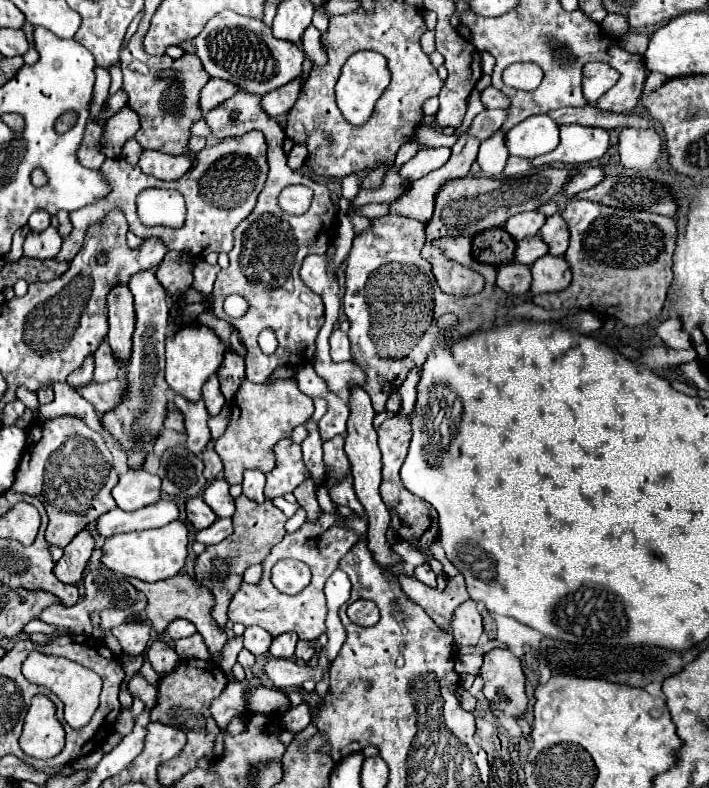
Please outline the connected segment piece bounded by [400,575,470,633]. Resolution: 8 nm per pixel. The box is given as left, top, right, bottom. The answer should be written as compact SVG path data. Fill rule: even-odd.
M400 575L400 585L402 585L402 591L408 595L408 599L418 603L432 617L432 621L436 621L436 625L446 633L450 633L456 607L460 607L464 601L470 599L462 575L450 577L446 581L444 591L426 587L418 579L404 577L404 575Z

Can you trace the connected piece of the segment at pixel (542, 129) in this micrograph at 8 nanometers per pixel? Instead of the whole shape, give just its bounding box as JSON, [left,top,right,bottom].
[506,115,558,159]

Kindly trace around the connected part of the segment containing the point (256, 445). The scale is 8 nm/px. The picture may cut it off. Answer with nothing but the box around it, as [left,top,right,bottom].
[214,379,314,485]

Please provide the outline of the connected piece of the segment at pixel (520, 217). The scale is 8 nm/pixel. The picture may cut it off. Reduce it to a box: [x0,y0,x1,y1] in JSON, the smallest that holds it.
[506,211,546,239]

